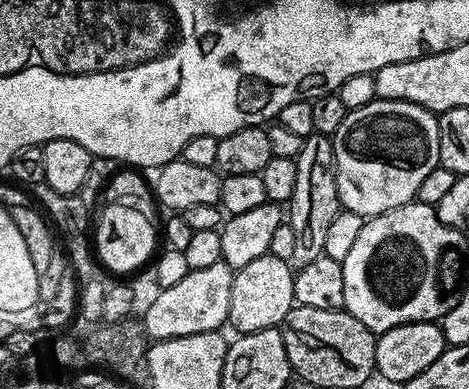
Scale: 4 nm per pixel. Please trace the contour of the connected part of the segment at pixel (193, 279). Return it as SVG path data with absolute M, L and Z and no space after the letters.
M225 262L214 263L211 267L191 269L175 287L160 290L157 298L145 309L143 324L145 335L150 342L179 339L183 335L216 333L229 320L231 307L231 283L235 270Z

